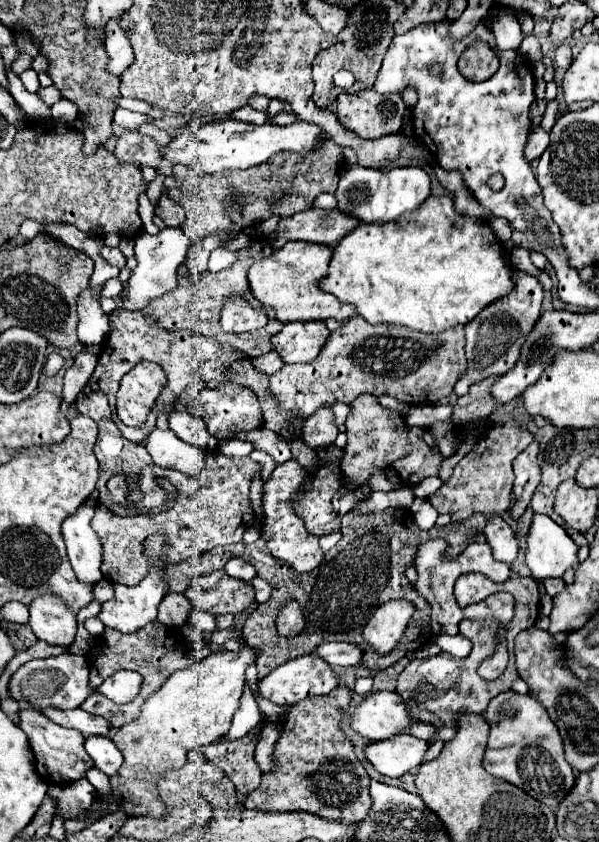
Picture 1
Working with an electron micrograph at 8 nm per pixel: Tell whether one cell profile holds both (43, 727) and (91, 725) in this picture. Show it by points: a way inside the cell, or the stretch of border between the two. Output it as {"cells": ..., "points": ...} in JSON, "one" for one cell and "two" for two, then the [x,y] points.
{"cells":"two","points":[[42,712],[54,723],[62,725],[62,727],[75,729],[82,733],[85,738]]}

